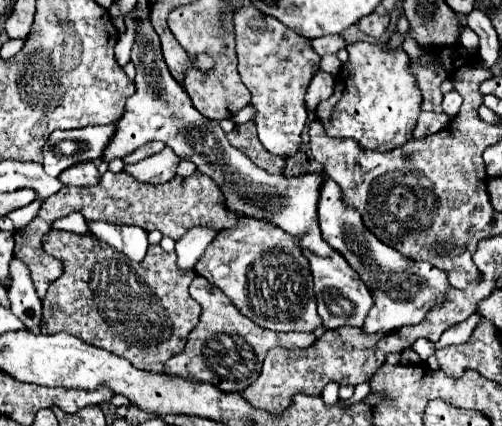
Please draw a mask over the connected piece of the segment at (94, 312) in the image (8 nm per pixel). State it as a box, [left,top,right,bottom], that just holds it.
[42,231,202,371]

